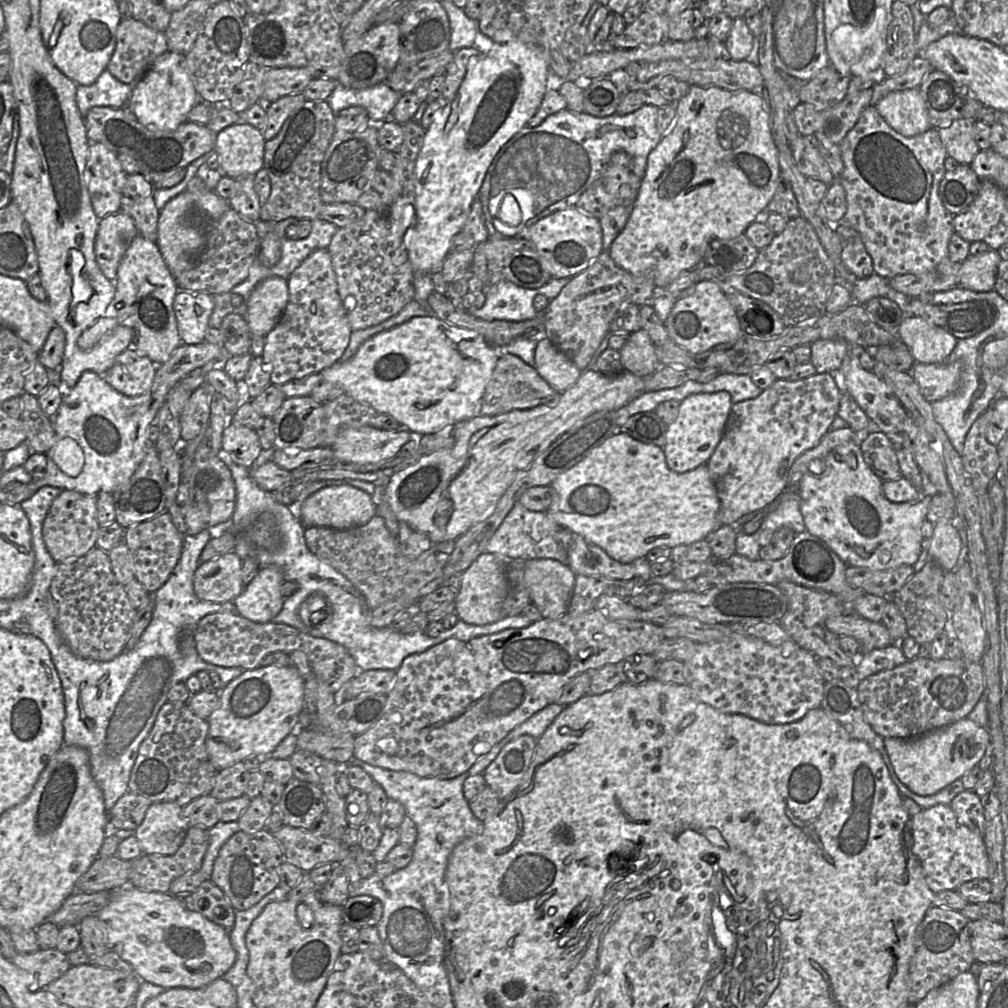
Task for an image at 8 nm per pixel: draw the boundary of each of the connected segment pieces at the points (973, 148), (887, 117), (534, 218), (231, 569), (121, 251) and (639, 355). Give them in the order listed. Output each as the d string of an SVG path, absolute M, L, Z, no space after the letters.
M964 118L953 120L948 125L938 128L948 156L959 164L970 165L981 151L974 139L974 124L975 120Z
M919 87L890 92L874 106L889 126L903 136L916 136L932 127Z
M644 104L626 115L615 113L607 117L595 117L566 108L548 116L537 127L524 126L499 150L486 172L477 196L489 238L500 240L506 237L527 237L527 230L540 219L555 211L575 206L581 194L601 177L614 152L628 153L633 161L634 174L642 179L648 156L663 137L656 126L658 109L659 107Z
M230 551L216 559L200 563L193 577L193 589L205 602L233 601L246 586L241 578L242 560Z
M122 211L99 220L94 251L98 266L107 279L115 281L119 264L138 235L133 218Z
M642 328L631 333L619 351L624 370L637 376L649 376L661 366L655 345Z

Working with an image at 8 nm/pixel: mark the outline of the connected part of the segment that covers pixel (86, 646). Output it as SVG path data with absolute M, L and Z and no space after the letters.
M94 547L82 557L58 563L50 593L57 602L57 631L74 655L107 662L126 650L137 610L116 580L105 551Z

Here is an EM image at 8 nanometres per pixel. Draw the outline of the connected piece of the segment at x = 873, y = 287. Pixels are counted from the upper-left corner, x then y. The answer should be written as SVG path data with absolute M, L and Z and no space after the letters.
M875 273L867 278L855 279L850 287L852 301L864 306L874 297L884 297L896 303L902 311L902 319L913 317L909 307L910 297L894 290L889 279Z

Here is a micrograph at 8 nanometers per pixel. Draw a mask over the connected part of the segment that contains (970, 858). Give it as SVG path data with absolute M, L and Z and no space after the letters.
M937 804L922 809L911 816L910 824L911 851L919 860L925 882L934 894L956 890L960 885L975 879L988 879L989 859L983 837L959 824L948 805Z

